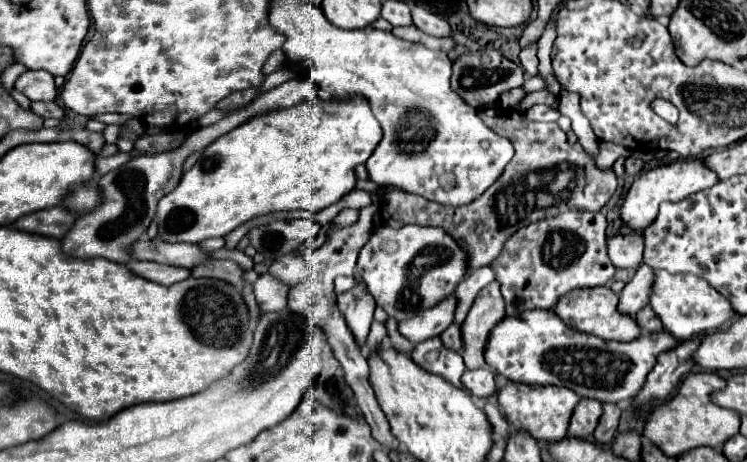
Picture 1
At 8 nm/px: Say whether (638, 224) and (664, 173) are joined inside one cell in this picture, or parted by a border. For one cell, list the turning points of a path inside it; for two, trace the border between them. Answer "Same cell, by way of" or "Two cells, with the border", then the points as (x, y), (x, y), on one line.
Same cell, by way of (633, 208), (655, 188)

